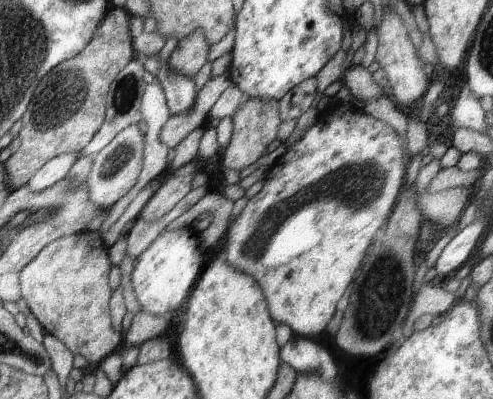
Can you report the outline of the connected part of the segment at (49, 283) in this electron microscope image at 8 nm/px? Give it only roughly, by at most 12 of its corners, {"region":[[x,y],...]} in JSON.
{"region":[[100,231],[49,244],[20,272],[43,328],[89,363],[113,328]]}

